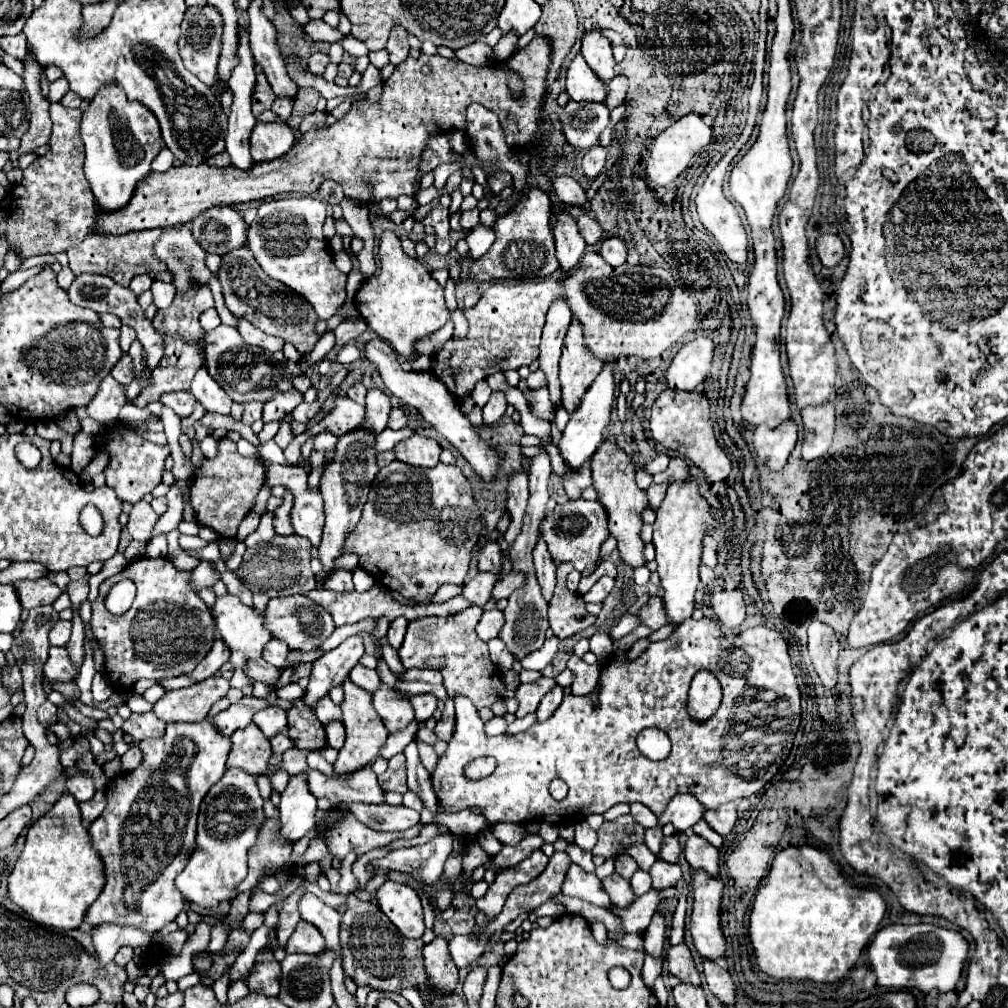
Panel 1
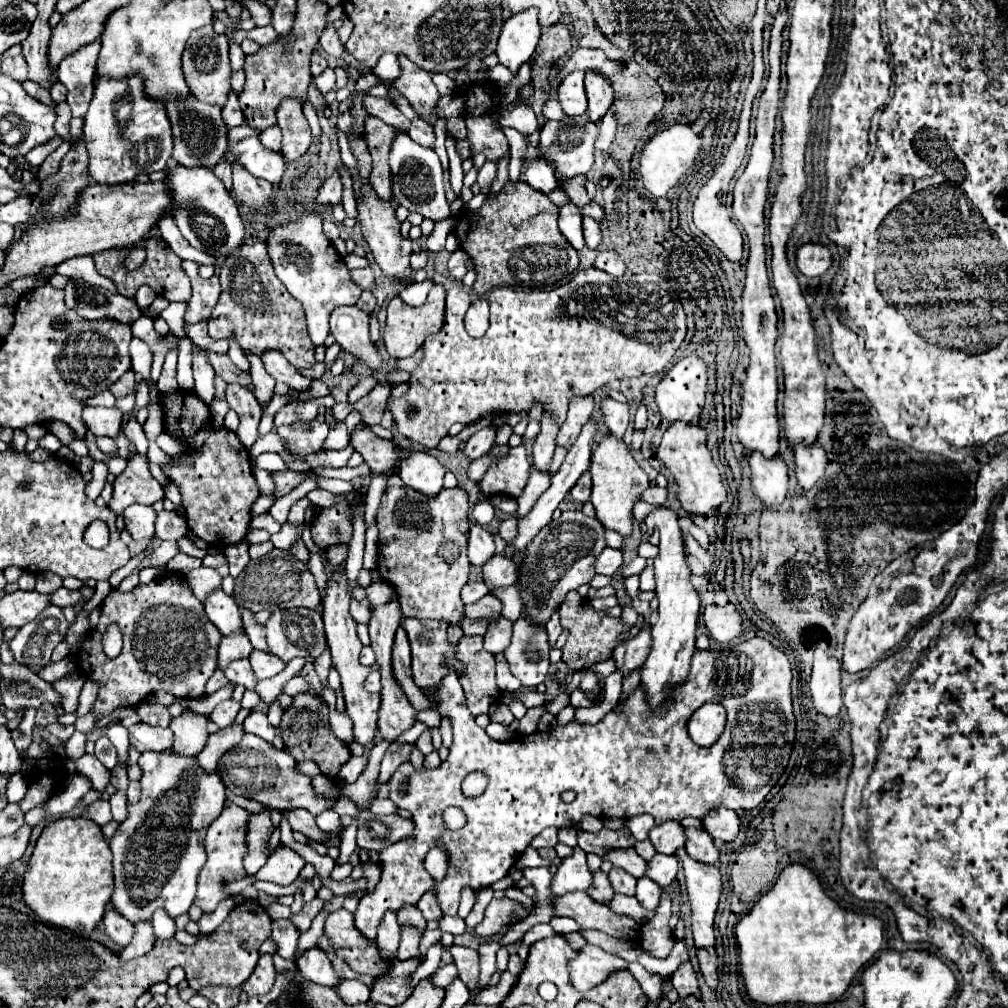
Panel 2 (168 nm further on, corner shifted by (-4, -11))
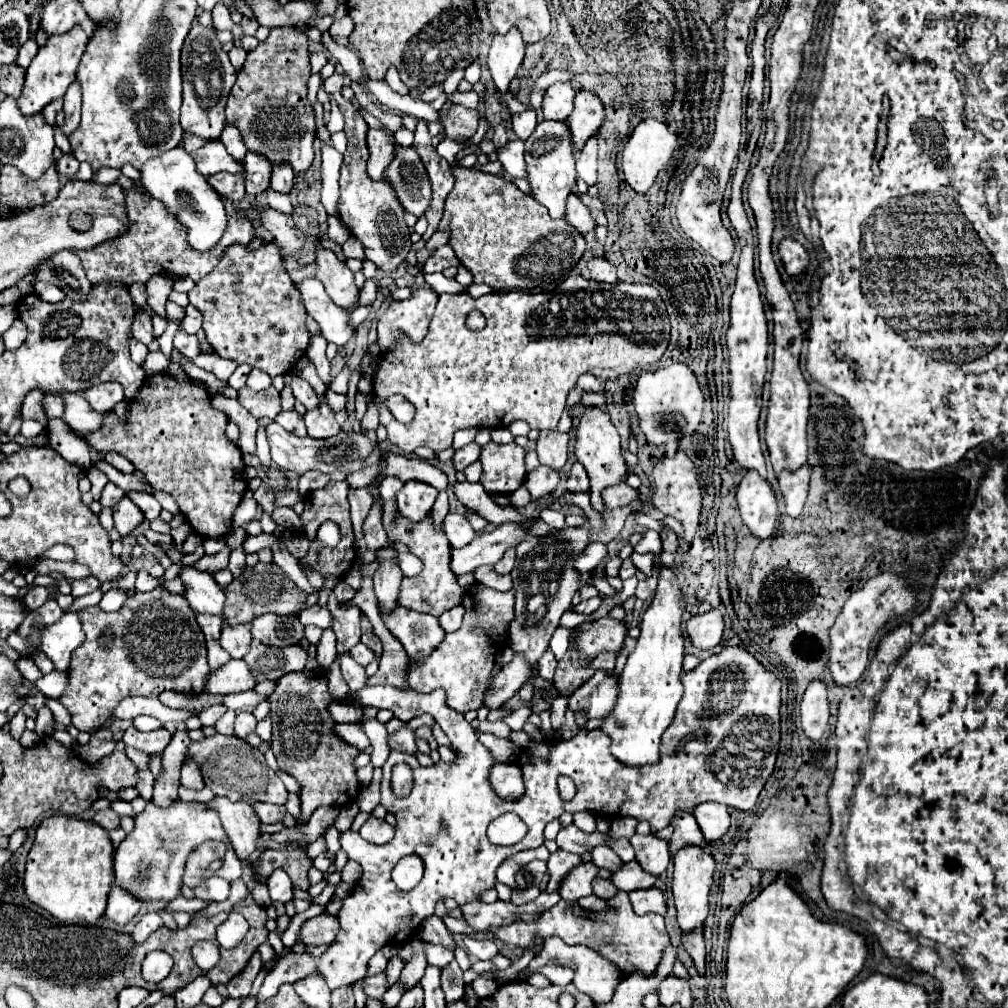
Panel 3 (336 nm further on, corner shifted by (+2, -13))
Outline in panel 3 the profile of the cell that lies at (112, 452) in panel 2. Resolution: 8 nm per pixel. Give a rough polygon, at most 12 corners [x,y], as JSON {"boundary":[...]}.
{"boundary":[[116,452],[104,454],[104,461],[120,472],[135,470],[130,461]]}

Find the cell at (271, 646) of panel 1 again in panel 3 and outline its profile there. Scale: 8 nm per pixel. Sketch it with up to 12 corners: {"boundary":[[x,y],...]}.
{"boundary":[[244,660],[208,676],[206,692],[230,694],[256,686]]}

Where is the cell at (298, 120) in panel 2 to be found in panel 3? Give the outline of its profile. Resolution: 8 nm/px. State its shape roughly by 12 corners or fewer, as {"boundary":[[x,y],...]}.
{"boundary":[[286,162],[272,166],[270,186],[278,192],[292,188],[294,170]]}

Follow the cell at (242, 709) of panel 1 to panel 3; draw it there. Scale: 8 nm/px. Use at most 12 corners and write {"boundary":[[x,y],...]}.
{"boundary":[[194,762],[182,766],[182,786],[202,790],[202,774]]}

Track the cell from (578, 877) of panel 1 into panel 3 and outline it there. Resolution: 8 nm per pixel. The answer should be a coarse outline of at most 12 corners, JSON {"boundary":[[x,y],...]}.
{"boundary":[[556,850],[548,858],[546,892],[558,892],[562,878],[582,862],[578,854]]}

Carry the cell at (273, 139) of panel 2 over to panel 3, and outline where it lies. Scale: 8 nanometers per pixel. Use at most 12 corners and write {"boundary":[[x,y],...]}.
{"boundary":[[246,154],[246,194],[258,196],[270,184],[272,164]]}

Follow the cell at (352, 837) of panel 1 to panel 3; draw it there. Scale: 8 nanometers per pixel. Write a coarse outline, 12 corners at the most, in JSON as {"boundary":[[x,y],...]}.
{"boundary":[[256,802],[260,822],[282,822],[286,806]]}

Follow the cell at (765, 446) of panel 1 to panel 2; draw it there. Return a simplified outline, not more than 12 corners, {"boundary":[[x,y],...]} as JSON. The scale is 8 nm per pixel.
{"boundary":[[754,452],[752,492],[768,508],[788,492],[788,468],[774,456]]}

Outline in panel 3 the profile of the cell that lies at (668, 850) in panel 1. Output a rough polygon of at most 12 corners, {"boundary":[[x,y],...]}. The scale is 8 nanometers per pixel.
{"boundary":[[636,860],[612,876],[618,890],[652,888],[658,876],[646,874]]}

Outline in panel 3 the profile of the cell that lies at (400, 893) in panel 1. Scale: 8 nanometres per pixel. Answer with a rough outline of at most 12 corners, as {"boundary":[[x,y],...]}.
{"boundary":[[390,958],[386,976],[390,986],[400,978],[402,958]]}

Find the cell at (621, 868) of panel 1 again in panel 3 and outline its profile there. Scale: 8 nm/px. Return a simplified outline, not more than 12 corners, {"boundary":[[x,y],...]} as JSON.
{"boundary":[[594,878],[594,894],[602,900],[618,892],[610,878]]}

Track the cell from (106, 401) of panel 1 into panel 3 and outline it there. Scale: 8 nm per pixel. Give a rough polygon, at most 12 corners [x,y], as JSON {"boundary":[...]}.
{"boundary":[[64,394],[62,420],[80,436],[102,426],[106,414],[90,410],[80,394]]}

